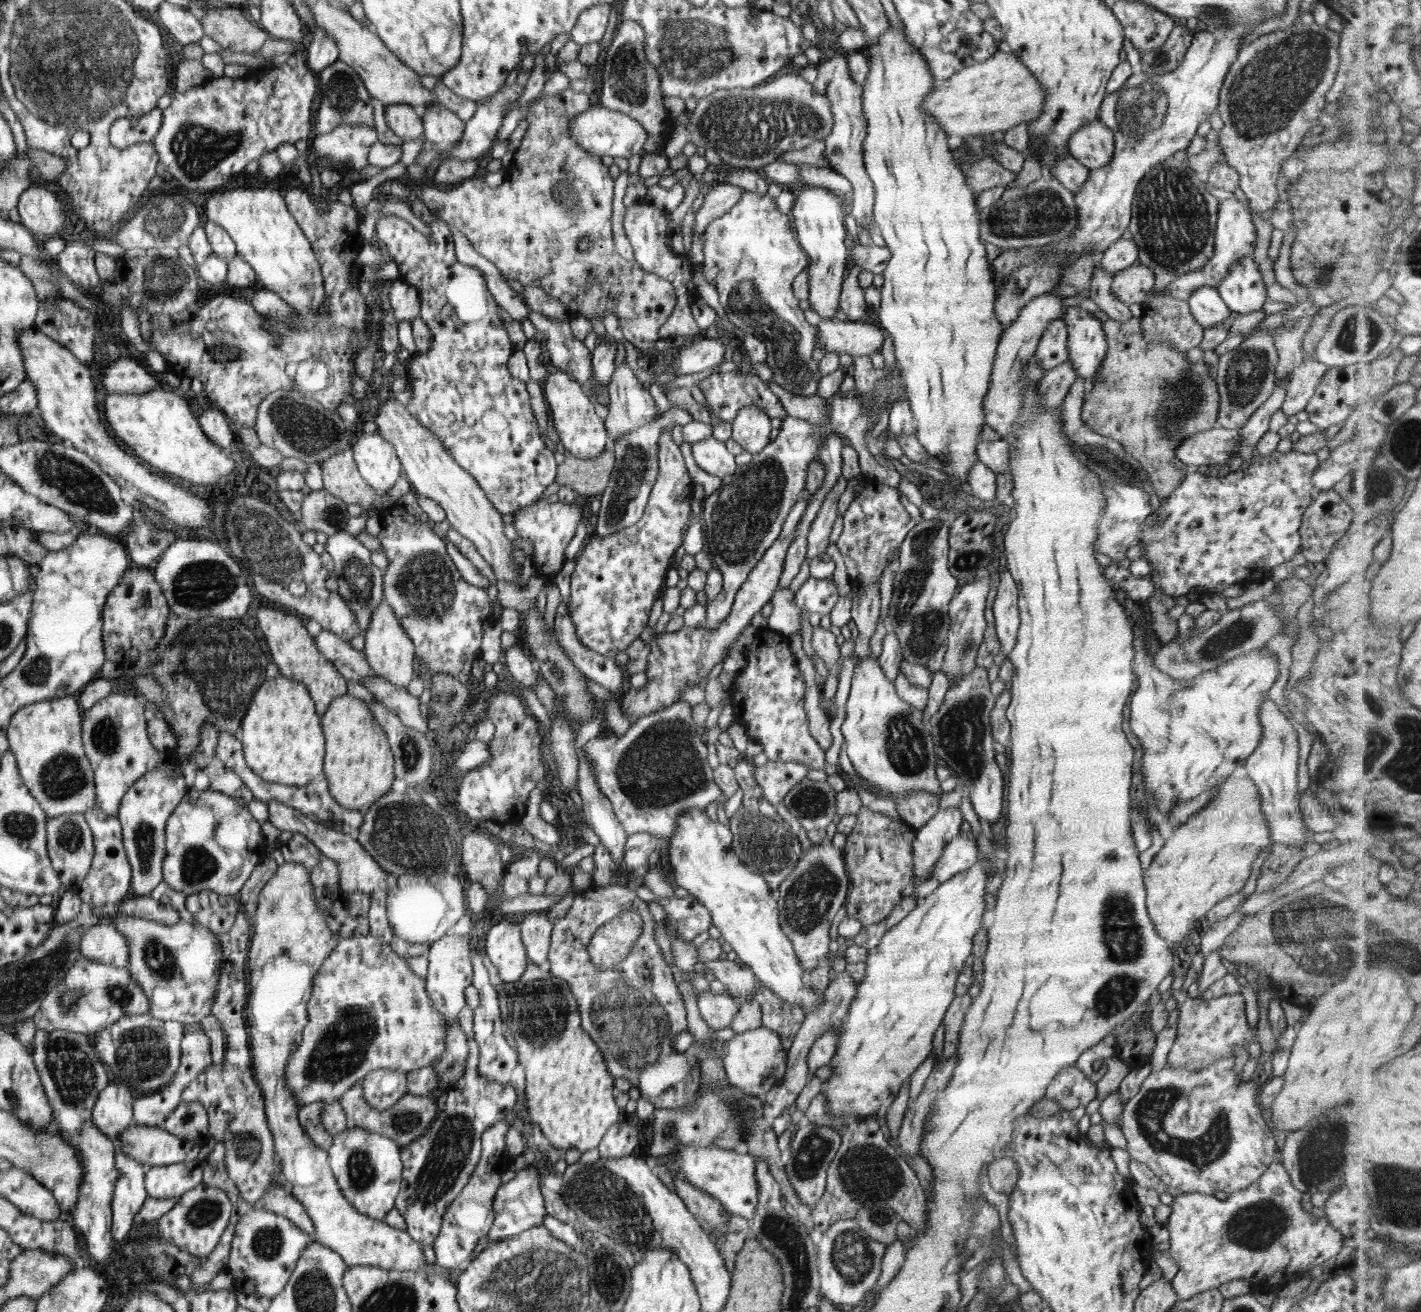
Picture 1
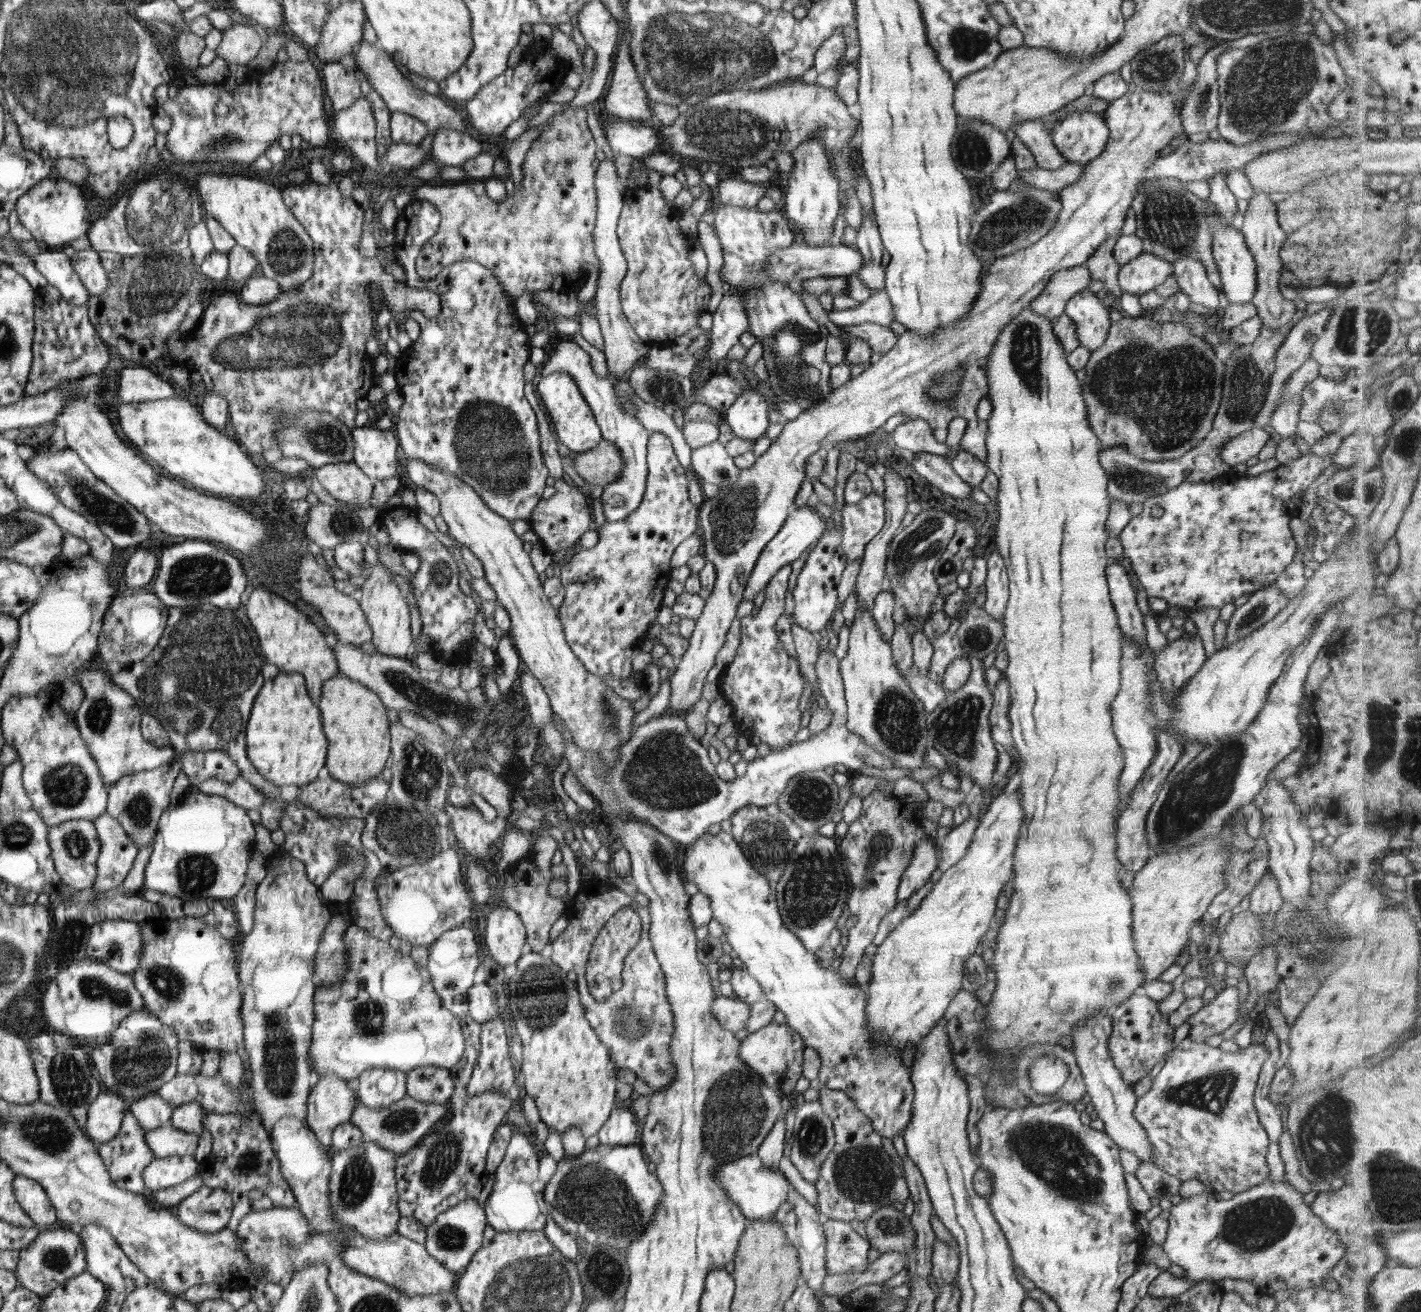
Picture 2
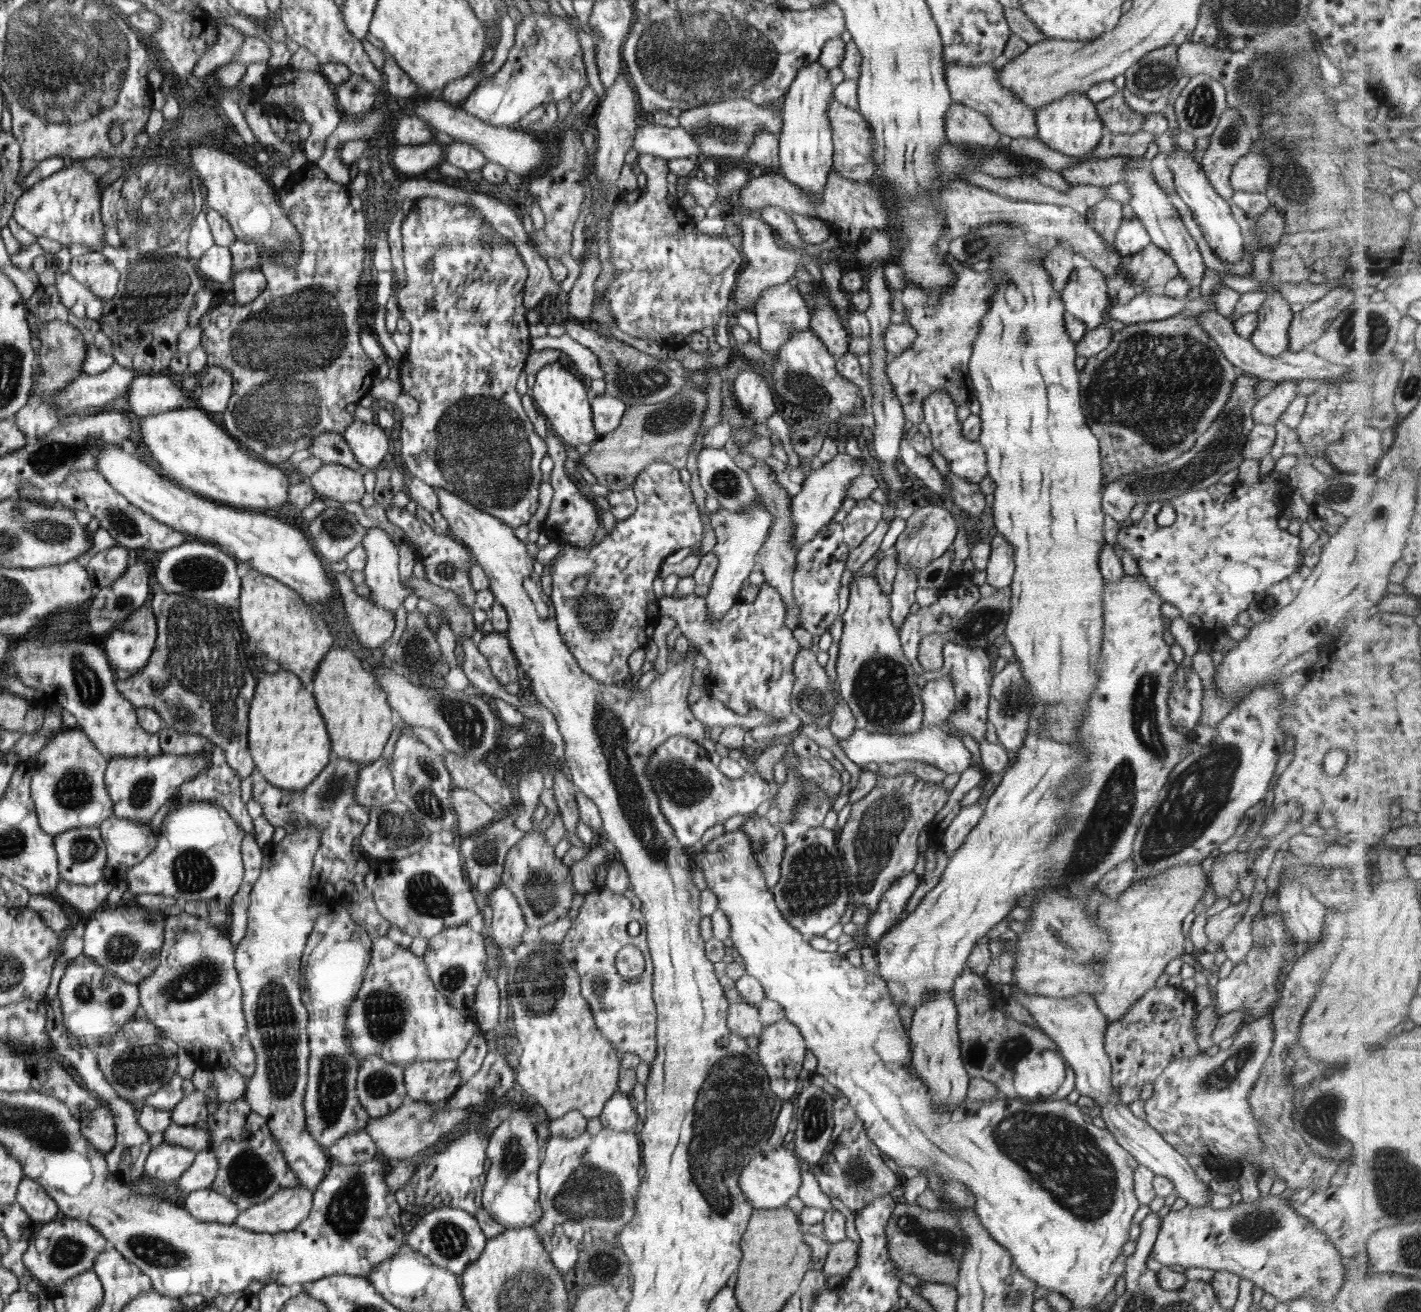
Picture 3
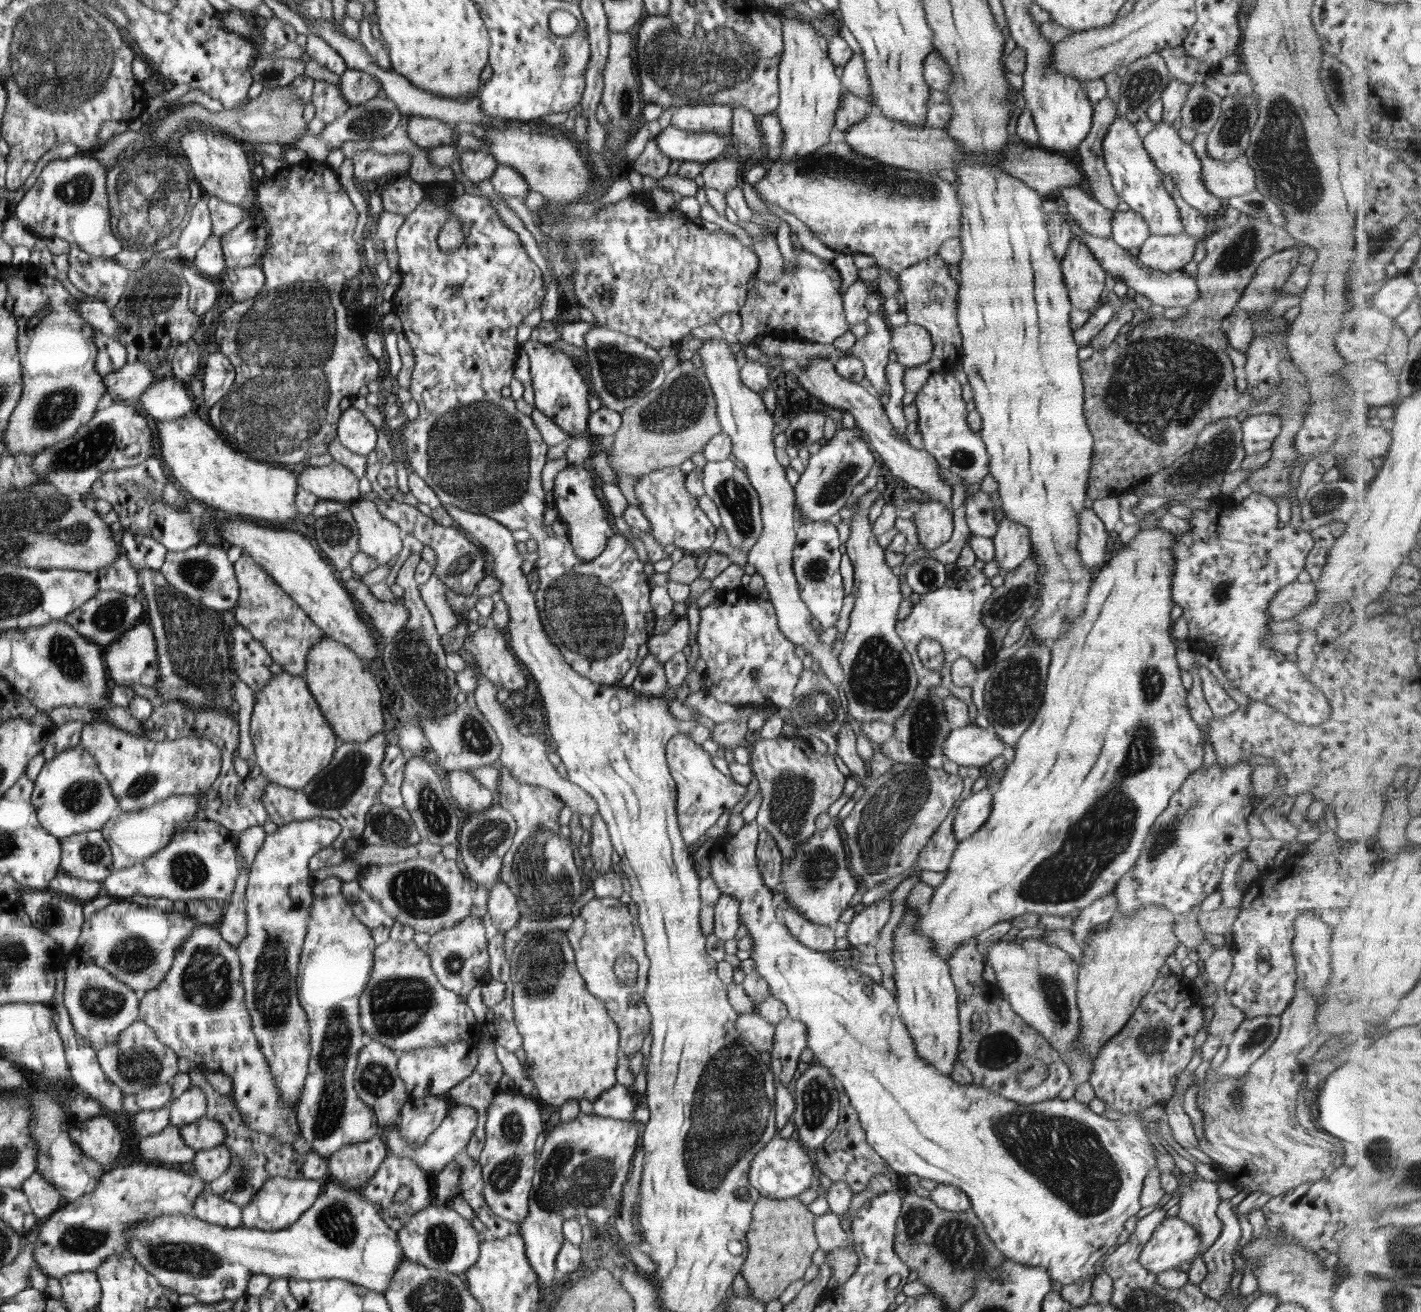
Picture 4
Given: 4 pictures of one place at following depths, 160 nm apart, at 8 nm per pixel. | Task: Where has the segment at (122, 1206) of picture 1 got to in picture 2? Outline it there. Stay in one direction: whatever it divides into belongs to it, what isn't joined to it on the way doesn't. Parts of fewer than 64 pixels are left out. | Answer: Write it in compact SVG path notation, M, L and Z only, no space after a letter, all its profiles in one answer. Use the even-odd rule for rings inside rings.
M126 1108L124 1120L122 1120L121 1132L110 1142L104 1143L101 1147L100 1154L105 1162L105 1167L109 1170L114 1184L122 1190L128 1190L132 1194L147 1195L148 1191L143 1179L144 1170L150 1165L154 1159L152 1150L148 1147L144 1135L146 1131L138 1125L133 1112Z

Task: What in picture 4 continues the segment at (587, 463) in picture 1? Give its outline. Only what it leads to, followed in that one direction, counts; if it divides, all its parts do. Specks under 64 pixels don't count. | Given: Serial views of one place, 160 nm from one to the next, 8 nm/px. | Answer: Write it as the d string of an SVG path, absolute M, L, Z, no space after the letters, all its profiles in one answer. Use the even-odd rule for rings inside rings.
M680 361L667 372L660 388L621 412L622 422L614 434L613 450L608 460L619 476L617 486L628 504L640 506L635 495L636 478L666 467L680 467L694 453L702 453L708 440L722 431L715 401L705 371L691 362Z

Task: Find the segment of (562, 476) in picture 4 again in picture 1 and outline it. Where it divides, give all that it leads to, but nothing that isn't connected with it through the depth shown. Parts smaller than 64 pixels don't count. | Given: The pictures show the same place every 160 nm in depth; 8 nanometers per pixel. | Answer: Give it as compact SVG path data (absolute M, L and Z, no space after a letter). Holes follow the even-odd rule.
M541 499L513 513L514 528L519 536L534 544L535 553L532 556L536 572L551 580L560 572L566 562L564 550L576 534L578 524L583 519L582 514L582 499L577 499L570 504L560 501L549 503L548 500Z

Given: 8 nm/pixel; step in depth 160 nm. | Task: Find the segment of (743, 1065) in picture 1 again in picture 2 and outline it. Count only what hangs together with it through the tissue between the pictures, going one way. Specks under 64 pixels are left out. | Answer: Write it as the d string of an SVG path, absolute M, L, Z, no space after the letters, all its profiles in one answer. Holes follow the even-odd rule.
M770 1023L756 1032L750 1033L740 1043L740 1058L754 1073L758 1073L763 1081L781 1096L791 1094L796 1081L803 1076L803 1038L790 1025Z

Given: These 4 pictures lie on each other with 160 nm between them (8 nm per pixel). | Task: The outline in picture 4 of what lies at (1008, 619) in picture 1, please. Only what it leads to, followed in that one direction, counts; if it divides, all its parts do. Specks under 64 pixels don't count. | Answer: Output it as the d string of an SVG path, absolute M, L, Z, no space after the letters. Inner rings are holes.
M1004 517L991 539L995 546L995 560L1002 572L1011 572L1031 555L1030 531L1022 523Z

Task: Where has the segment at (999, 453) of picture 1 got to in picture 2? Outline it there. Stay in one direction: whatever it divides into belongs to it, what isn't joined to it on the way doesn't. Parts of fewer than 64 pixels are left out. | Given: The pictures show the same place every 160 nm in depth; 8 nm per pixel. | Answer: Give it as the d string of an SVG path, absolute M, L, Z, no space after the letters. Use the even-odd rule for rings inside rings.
M1195 81L1189 89L1179 94L1182 95L1180 105L1174 103L1178 92L1174 86L1169 90L1167 96L1150 91L1152 86L1147 86L1147 88L1136 86L1134 91L1127 91L1118 100L1113 100L1104 114L1106 126L1109 127L1109 139L1105 149L1096 160L1084 165L1082 179L1062 189L1060 193L1062 210L1058 212L1058 220L1056 220L1057 224L1054 224L1054 229L1050 230L1046 236L1042 236L1038 243L1022 248L1014 254L997 258L988 268L988 272L979 276L981 289L978 298L974 300L970 312L962 320L942 329L931 339L914 331L905 331L899 336L895 346L884 353L878 362L870 363L862 374L830 391L824 400L813 404L810 408L803 410L797 418L784 424L778 439L772 442L767 452L756 458L754 465L748 469L742 469L739 479L733 485L718 486L716 496L706 499L700 504L699 532L703 541L702 555L715 566L716 580L708 599L705 600L703 611L695 622L688 650L686 650L686 654L682 654L682 658L677 660L676 672L670 682L670 704L664 714L686 714L701 699L702 688L708 672L714 668L716 655L725 644L726 633L736 618L736 610L742 603L745 586L754 565L762 549L781 530L786 517L794 506L794 498L798 494L803 480L808 478L804 470L808 457L818 452L820 448L828 449L831 446L841 446L845 442L860 442L860 438L864 438L866 434L882 427L890 416L898 413L925 420L930 425L935 439L940 443L945 443L948 423L954 416L962 416L967 420L968 426L961 440L961 449L982 459L987 466L986 435L988 427L986 422L977 417L975 410L980 400L987 396L985 366L987 356L990 354L999 332L1012 322L1020 312L1024 312L1025 308L1030 307L1030 304L1038 298L1055 272L1082 265L1089 259L1089 256L1095 254L1100 246L1106 244L1108 238L1118 238L1122 235L1122 227L1127 212L1137 196L1138 185L1146 179L1146 172L1150 169L1150 165L1160 157L1158 151L1184 131L1180 120L1180 111L1194 85ZM959 366L963 368L963 377L959 382L959 391L955 394L951 409L946 405L937 405L929 395L929 388L943 374L947 374Z

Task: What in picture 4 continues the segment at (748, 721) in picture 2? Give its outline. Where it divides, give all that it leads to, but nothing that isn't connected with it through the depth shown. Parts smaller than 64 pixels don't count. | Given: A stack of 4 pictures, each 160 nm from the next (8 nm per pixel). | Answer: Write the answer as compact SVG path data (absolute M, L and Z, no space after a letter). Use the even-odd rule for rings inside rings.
M733 592L721 593L716 600L710 603L710 605L704 607L704 609L699 609L699 611L701 619L698 625L698 634L696 641L699 646L699 658L704 660L704 662L706 663L704 690L707 692L707 695L712 696L719 702L724 702L726 704L738 707L761 706L762 708L768 709L789 709L789 707L793 704L792 700L794 695L794 688L796 687L796 684L800 679L800 675L802 675L803 661L799 660L798 657L796 657L796 645L792 644L791 641L788 641L788 639L786 639L785 637L785 634L779 629L779 626L777 625L775 608L770 600L762 599L760 598L760 596L750 596L746 593L743 595L738 595Z

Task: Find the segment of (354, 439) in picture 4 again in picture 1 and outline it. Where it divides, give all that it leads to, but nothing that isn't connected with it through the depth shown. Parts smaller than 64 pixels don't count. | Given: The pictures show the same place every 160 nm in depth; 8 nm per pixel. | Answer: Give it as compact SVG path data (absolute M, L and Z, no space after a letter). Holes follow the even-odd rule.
M363 432L351 447L361 475L383 495L394 486L403 469L396 450L388 443L378 432Z

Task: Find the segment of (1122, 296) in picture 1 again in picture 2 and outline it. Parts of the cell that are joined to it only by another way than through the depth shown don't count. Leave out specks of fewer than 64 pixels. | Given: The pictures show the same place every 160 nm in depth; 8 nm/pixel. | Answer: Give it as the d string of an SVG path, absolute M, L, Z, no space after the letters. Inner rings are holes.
M1143 253L1121 265L1117 279L1122 292L1140 297L1166 282L1172 274L1173 265L1167 260Z

